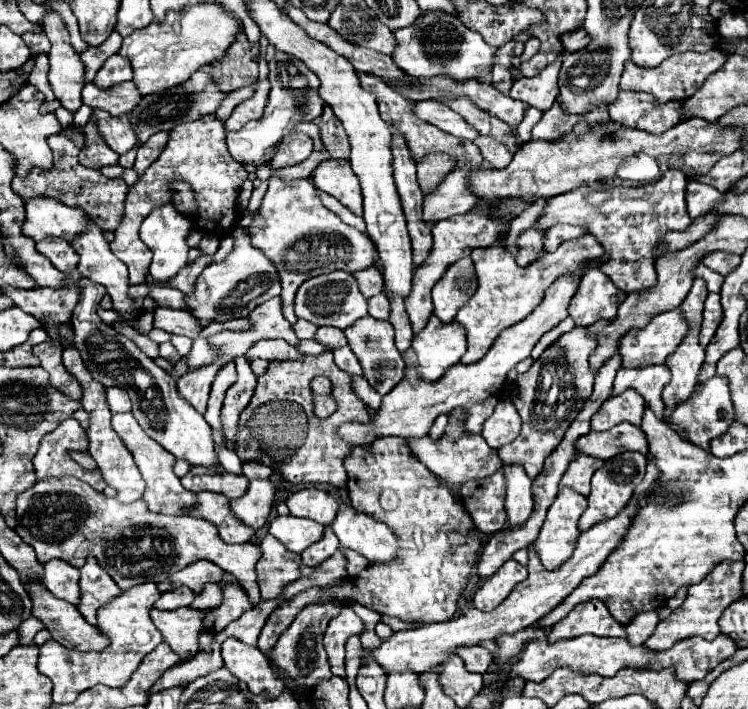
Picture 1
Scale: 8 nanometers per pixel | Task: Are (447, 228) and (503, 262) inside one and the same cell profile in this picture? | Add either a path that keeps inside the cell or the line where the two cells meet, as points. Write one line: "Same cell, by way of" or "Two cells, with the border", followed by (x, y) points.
Two cells, with the border (471, 256), (473, 250), (482, 247), (491, 247), (494, 243), (500, 242), (500, 239), (505, 238)

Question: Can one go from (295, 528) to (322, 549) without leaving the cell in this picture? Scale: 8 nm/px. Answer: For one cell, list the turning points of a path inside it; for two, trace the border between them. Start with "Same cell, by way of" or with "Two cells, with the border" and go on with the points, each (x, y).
Two cells, with the border (301, 554), (308, 547), (310, 547), (310, 545), (313, 545), (314, 543), (316, 543), (316, 541), (319, 541), (322, 538), (325, 526)

